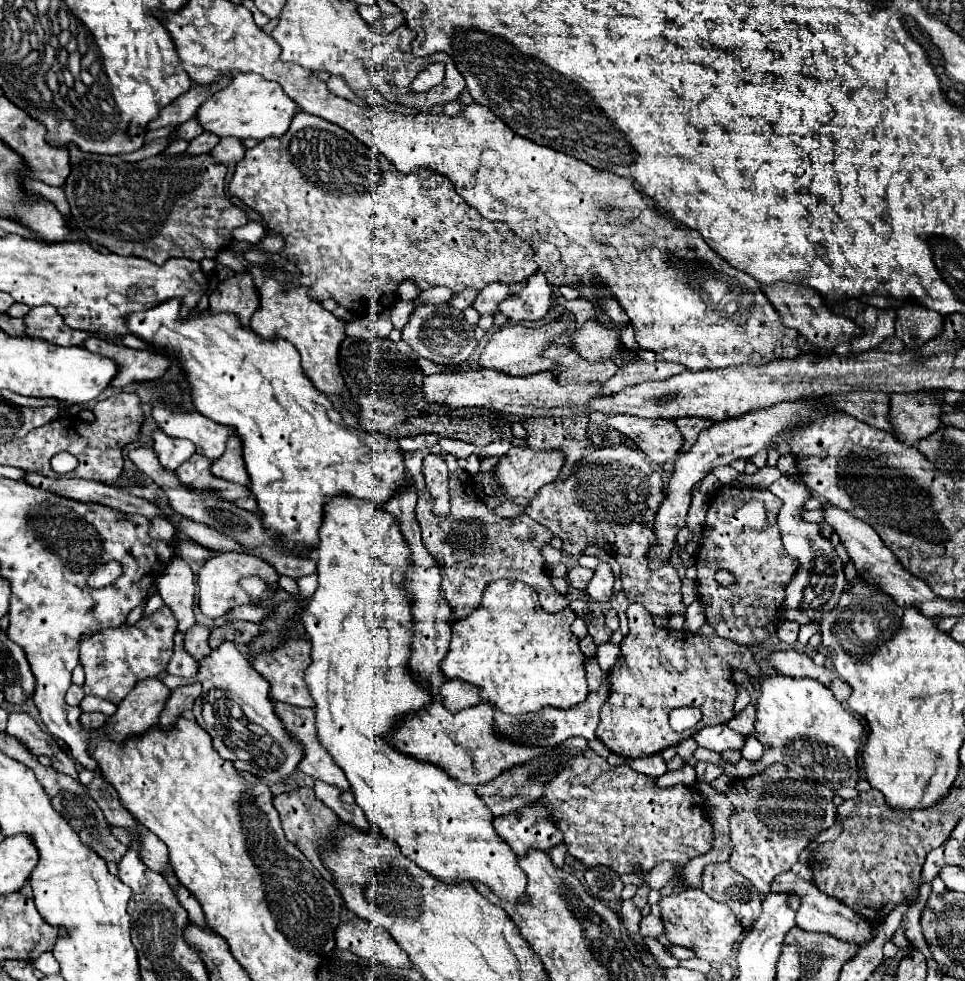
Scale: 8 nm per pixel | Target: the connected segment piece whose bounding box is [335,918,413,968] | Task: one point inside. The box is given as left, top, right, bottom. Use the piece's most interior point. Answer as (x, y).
(373, 943)

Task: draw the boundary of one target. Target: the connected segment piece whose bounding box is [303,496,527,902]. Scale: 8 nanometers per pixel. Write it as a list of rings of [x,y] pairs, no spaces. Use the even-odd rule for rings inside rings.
[[[335,496],[329,498],[325,506],[325,522],[319,536],[319,586],[303,610],[303,624],[313,644],[313,662],[307,668],[305,680],[317,702],[319,740],[345,770],[355,794],[355,804],[363,808],[369,822],[373,822],[387,840],[393,840],[409,860],[427,870],[433,878],[445,884],[481,882],[505,902],[527,902],[527,876],[519,866],[519,858],[495,832],[491,824],[493,814],[475,794],[475,788],[453,782],[453,778],[447,778],[445,770],[405,756],[385,742],[383,734],[391,732],[401,716],[417,708],[427,708],[431,702],[429,690],[415,684],[409,672],[413,626],[411,602],[403,588],[403,580],[405,572],[411,568],[411,556],[407,542],[403,542],[403,534],[399,534],[399,524],[391,514],[371,502]]]

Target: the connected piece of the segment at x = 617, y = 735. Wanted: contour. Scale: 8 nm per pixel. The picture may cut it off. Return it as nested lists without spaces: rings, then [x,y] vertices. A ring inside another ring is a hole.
[[[631,604],[627,608],[627,618],[629,618],[629,628],[631,632],[623,638],[619,644],[621,654],[615,662],[615,666],[609,672],[611,680],[611,690],[607,702],[601,706],[601,722],[597,728],[597,738],[617,756],[623,758],[643,758],[657,754],[665,750],[667,746],[675,746],[681,740],[693,736],[705,726],[717,726],[725,724],[727,720],[733,718],[733,700],[735,700],[735,686],[731,678],[731,668],[741,668],[751,676],[759,676],[759,666],[753,660],[753,654],[749,652],[747,646],[739,646],[731,640],[719,638],[719,636],[701,636],[701,634],[691,634],[687,630],[669,630],[669,628],[657,628],[653,622],[653,616],[641,606],[641,604]],[[679,706],[697,706],[703,712],[703,718],[697,726],[691,730],[675,732],[667,724],[669,710],[679,708]]]

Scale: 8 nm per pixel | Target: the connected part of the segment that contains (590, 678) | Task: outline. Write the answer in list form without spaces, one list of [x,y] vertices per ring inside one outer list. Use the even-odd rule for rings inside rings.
[[[587,658],[585,661],[585,670],[587,670],[587,682],[589,690],[597,690],[601,686],[601,670],[595,658]]]

